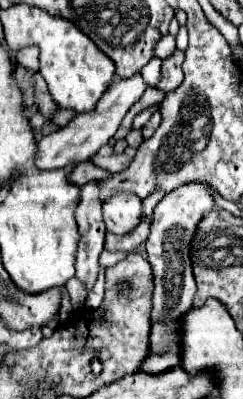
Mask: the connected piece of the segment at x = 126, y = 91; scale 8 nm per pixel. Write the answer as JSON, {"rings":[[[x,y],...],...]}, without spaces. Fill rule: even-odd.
{"rings":[[[140,74],[128,78],[128,80],[118,80],[110,90],[106,90],[102,94],[102,98],[98,100],[96,108],[84,114],[76,114],[64,128],[44,136],[38,142],[38,160],[36,166],[42,170],[50,170],[50,168],[64,168],[70,162],[84,162],[90,156],[94,156],[102,146],[106,146],[110,142],[110,138],[116,134],[124,114],[128,112],[128,108],[140,100],[142,92],[146,90],[146,84],[142,80]]]}

